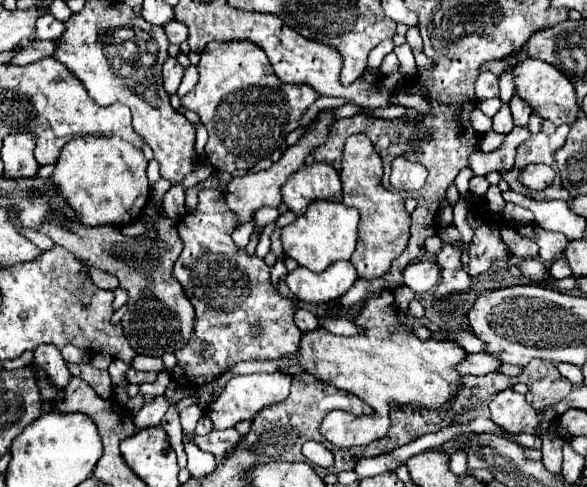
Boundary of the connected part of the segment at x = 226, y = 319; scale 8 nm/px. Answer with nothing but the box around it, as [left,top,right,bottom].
[174,188,302,386]

